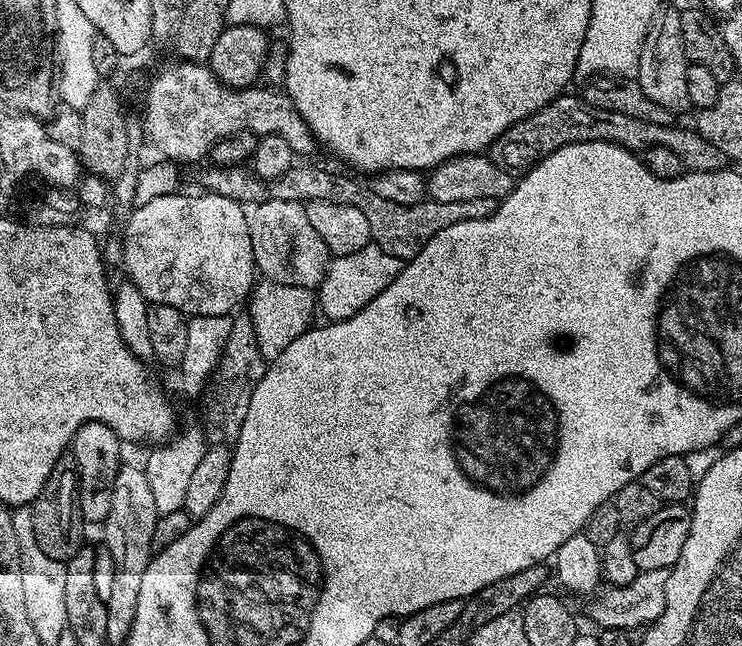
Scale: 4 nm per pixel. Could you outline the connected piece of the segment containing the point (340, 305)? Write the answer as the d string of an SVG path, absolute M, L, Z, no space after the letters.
M373 244L355 251L354 254L335 257L329 263L327 274L316 290L319 311L322 314L324 312L329 321L352 317L396 280L403 265L403 261L396 256Z

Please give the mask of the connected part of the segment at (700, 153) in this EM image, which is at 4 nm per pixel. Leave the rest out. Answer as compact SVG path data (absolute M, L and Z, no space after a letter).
M568 95L557 96L549 104L542 106L542 110L506 129L492 143L490 159L508 172L520 174L533 168L539 160L545 160L550 154L554 154L554 150L562 146L604 140L637 154L643 153L645 148L666 146L666 150L674 150L674 154L682 158L685 169L693 172L703 172L706 166L712 170L721 167L722 153L691 127L667 128L664 124L652 124L651 119L639 120L617 112L600 112L597 108L591 108L579 95Z

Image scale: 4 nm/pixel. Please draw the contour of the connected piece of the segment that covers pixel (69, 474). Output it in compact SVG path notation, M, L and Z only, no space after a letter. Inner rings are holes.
M65 454L56 463L54 470L50 470L50 478L46 478L46 486L42 486L38 498L34 498L30 505L36 544L42 550L42 554L55 560L67 562L85 543L86 522L80 516L79 489L76 463L72 455Z

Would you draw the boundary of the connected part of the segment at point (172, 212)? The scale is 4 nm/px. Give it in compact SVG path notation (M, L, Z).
M201 191L201 196L180 196L181 194L173 194L171 196L151 199L145 205L135 207L132 217L128 223L123 225L122 235L125 244L125 270L127 279L134 286L138 286L140 293L148 300L149 305L165 304L166 306L174 306L179 312L183 312L185 317L191 318L200 315L222 315L227 316L233 313L233 309L240 303L243 305L251 295L256 280L256 271L254 264L254 246L250 246L250 226L248 225L249 213L246 211L245 205L240 204L237 200L231 200L218 193L209 191Z

